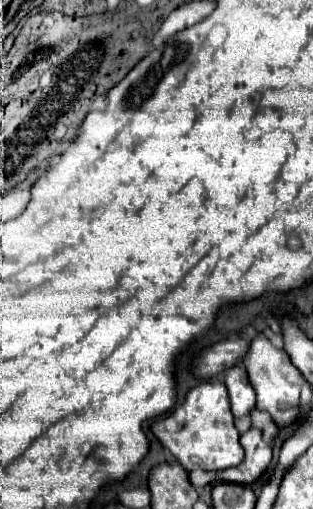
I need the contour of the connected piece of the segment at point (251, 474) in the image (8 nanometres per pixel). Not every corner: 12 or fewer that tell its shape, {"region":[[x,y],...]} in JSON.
{"region":[[260,429],[242,433],[244,461],[218,481],[250,485],[268,469],[272,449]]}

